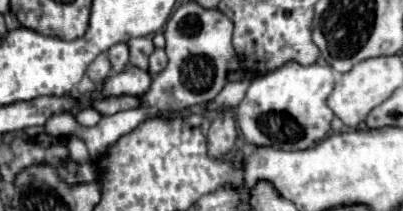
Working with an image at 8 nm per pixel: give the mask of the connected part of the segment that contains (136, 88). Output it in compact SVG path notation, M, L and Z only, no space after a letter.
M127 66L121 72L111 74L103 82L101 98L119 98L119 96L141 96L151 86L149 72L137 70L135 66Z

